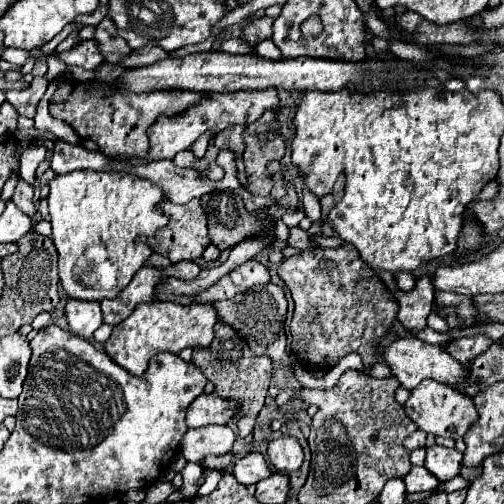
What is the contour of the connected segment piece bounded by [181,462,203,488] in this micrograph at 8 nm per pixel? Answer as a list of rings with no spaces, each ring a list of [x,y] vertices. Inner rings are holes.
[[[188,462],[187,466],[181,471],[183,480],[192,482],[192,488],[202,475],[202,466],[199,463]]]

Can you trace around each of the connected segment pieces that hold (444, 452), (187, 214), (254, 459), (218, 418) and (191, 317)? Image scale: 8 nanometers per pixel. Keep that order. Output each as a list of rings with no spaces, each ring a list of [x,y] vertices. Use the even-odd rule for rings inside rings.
[[[433,446],[433,448],[427,448],[425,468],[433,476],[437,476],[439,482],[445,482],[445,480],[451,480],[451,478],[459,476],[461,460],[463,460],[463,454],[459,450],[443,448],[443,446]]]
[[[193,198],[191,202],[187,204],[173,204],[169,200],[163,200],[159,204],[159,210],[169,218],[169,224],[165,228],[161,228],[159,232],[153,234],[147,234],[145,237],[146,242],[152,247],[152,249],[161,254],[161,256],[167,256],[171,262],[179,262],[179,260],[195,260],[203,254],[203,250],[207,248],[209,244],[209,236],[207,236],[207,216],[199,204],[197,198]]]
[[[249,452],[245,456],[241,456],[235,466],[233,466],[233,474],[235,478],[249,486],[249,484],[257,484],[259,480],[271,476],[271,468],[269,468],[269,462],[265,460],[265,456],[261,452]]]
[[[215,394],[197,396],[187,408],[187,428],[201,428],[209,424],[227,424],[237,412],[233,400],[225,400]]]
[[[147,302],[135,306],[133,314],[115,326],[111,338],[105,342],[107,354],[133,376],[143,376],[147,362],[159,352],[179,354],[183,348],[207,348],[215,336],[219,316],[211,304],[179,306],[177,302]]]

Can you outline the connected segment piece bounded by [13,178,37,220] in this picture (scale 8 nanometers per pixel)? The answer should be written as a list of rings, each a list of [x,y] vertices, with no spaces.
[[[19,178],[15,194],[13,194],[13,202],[17,204],[17,208],[21,208],[25,214],[29,214],[35,220],[35,204],[33,204],[33,186],[27,184],[23,178]]]

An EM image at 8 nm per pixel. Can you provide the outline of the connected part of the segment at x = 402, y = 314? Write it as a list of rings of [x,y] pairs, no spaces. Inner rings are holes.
[[[433,274],[417,280],[413,292],[397,292],[395,298],[401,304],[397,320],[409,330],[423,330],[425,320],[433,308]]]

